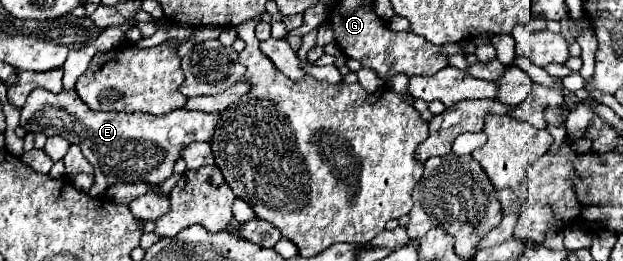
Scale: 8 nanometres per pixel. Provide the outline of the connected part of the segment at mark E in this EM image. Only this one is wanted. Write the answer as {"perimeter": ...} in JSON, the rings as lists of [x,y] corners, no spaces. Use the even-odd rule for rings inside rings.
{"perimeter":[[[38,88],[36,92],[30,92],[30,96],[26,98],[26,104],[22,106],[22,118],[20,118],[20,124],[26,132],[34,132],[34,134],[42,132],[46,136],[62,136],[70,144],[80,146],[86,160],[94,166],[94,186],[88,192],[92,196],[104,194],[108,186],[118,184],[118,182],[130,182],[130,184],[146,182],[150,186],[156,186],[156,184],[168,180],[172,176],[174,162],[178,160],[182,148],[192,142],[208,142],[214,134],[216,122],[218,122],[218,114],[186,112],[184,108],[162,114],[162,116],[154,116],[154,114],[146,114],[146,112],[128,114],[128,112],[114,112],[114,110],[112,112],[94,112],[80,100],[76,90],[62,90],[60,94],[52,94],[42,88]]]}

